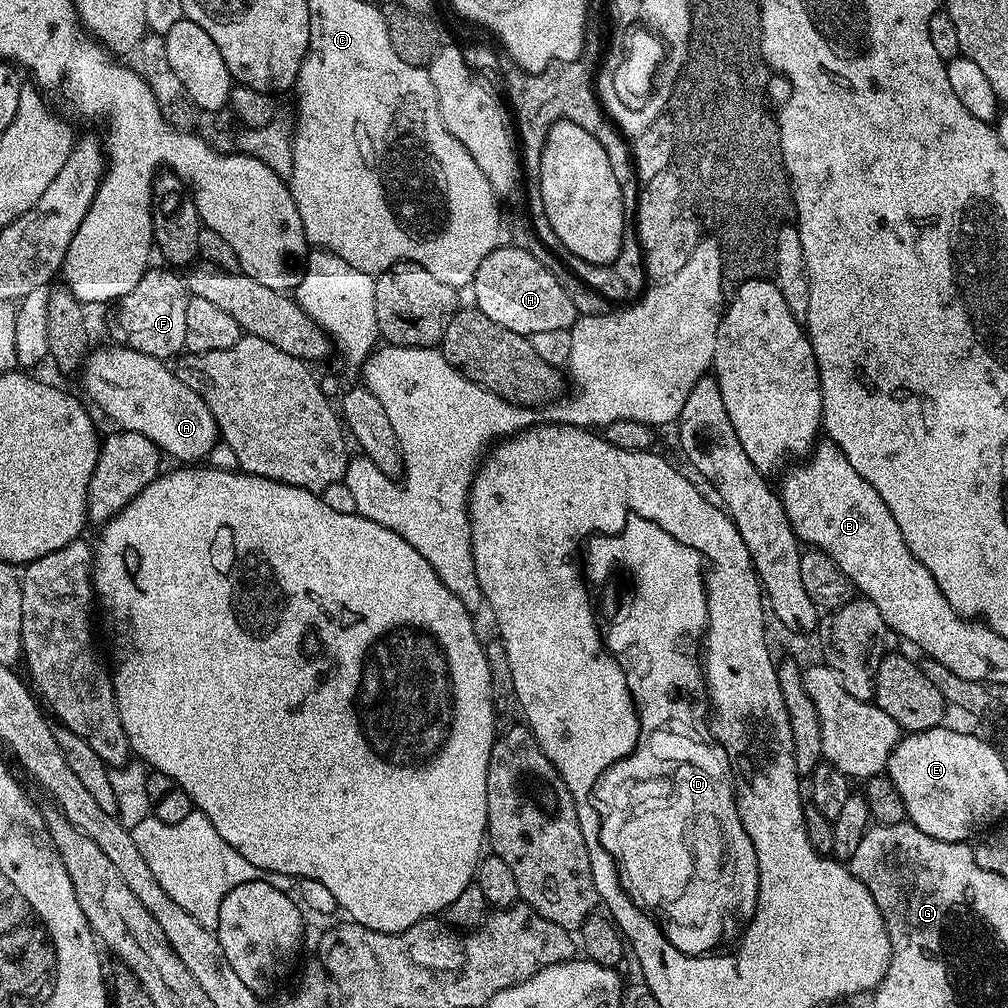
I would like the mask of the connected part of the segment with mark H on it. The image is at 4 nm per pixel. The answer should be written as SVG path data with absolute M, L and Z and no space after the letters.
M501 246L486 254L472 279L471 292L476 299L474 307L486 314L490 322L498 322L498 326L506 326L506 330L529 338L542 330L569 330L578 319L574 302L570 302L566 290L558 286L554 274L523 246Z

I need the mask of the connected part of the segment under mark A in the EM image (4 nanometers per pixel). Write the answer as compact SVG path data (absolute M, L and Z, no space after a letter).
M111 346L105 352L89 351L83 365L84 376L83 395L89 401L93 400L110 419L113 425L119 426L125 432L141 432L146 434L160 448L161 453L170 455L176 462L200 462L203 458L211 457L213 448L218 443L216 419L210 414L210 406L186 382L182 382L175 371L168 369L169 365L163 360L150 354L142 354L133 348Z

